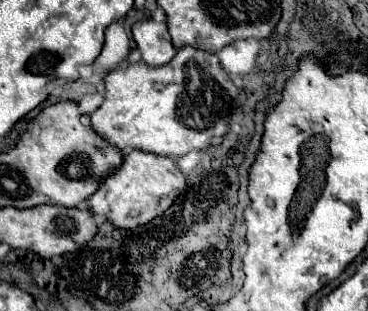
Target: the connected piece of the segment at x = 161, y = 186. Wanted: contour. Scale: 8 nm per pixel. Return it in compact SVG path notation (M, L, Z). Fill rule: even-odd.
M131 151L123 157L123 165L113 175L109 175L87 199L87 209L93 215L105 215L107 221L117 229L137 229L139 225L145 225L157 215L165 213L171 203L183 193L183 189L185 177L173 159L143 151Z

